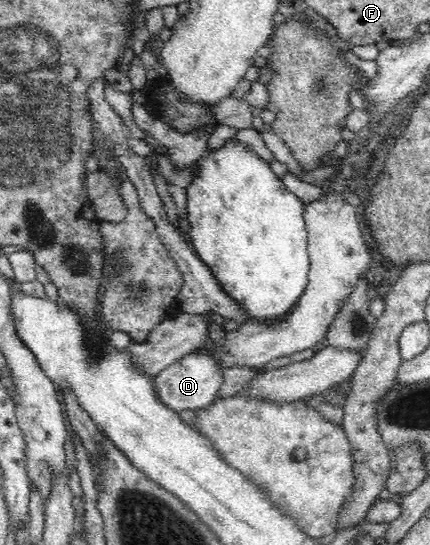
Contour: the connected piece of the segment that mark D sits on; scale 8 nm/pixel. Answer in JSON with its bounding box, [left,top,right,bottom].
[154,348,223,412]

